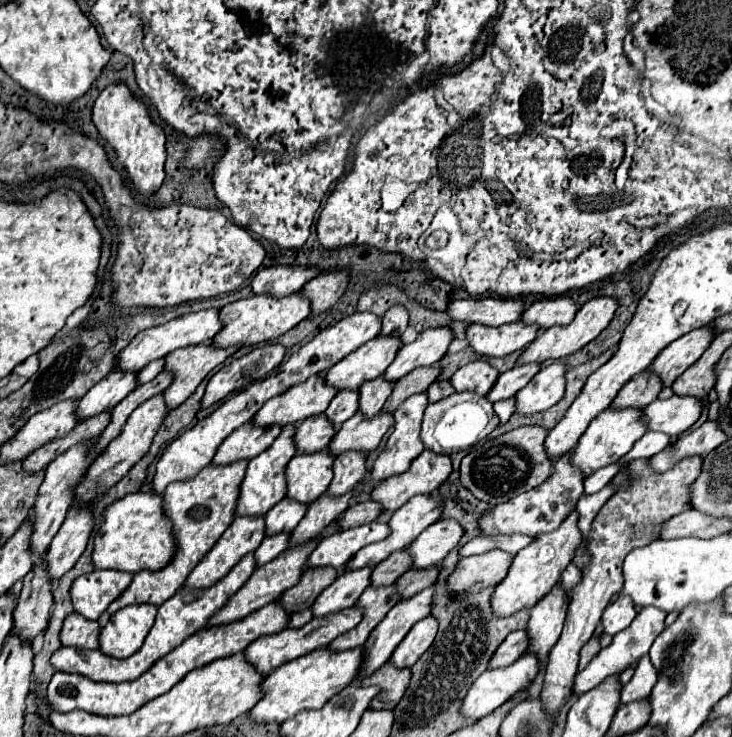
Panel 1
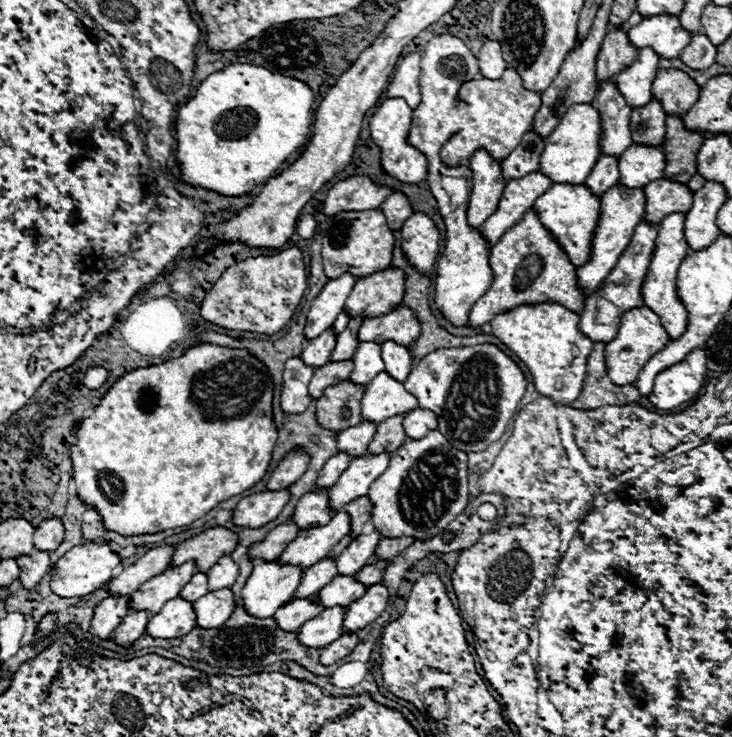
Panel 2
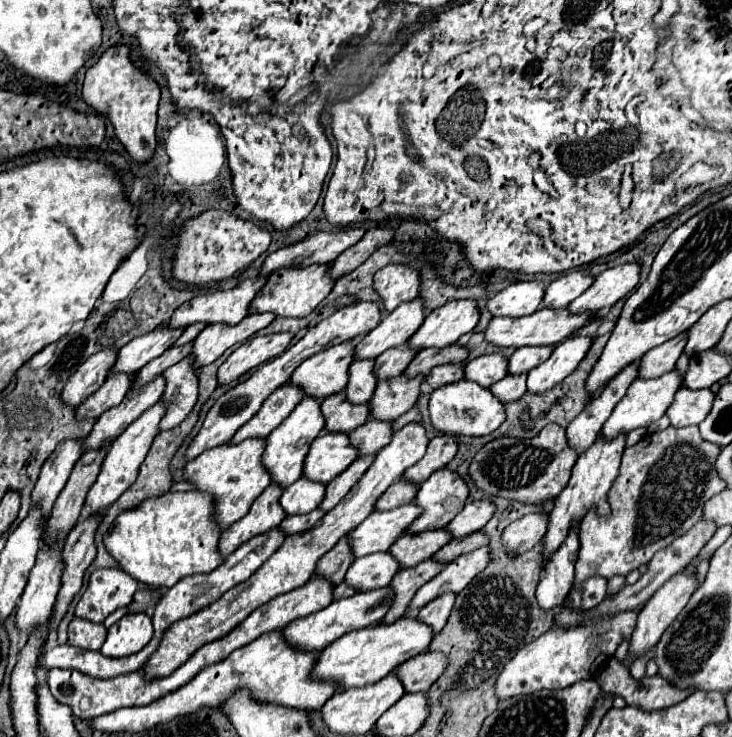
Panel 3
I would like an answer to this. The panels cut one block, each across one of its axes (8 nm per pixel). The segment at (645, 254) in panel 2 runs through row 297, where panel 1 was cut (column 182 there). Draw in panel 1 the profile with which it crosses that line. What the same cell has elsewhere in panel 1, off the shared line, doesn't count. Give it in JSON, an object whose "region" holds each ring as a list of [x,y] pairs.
{"region":[[[246,554],[230,572],[228,576],[224,576],[220,582],[216,582],[214,586],[210,586],[208,590],[202,592],[202,596],[198,600],[192,600],[192,602],[184,602],[182,600],[182,592],[174,594],[170,600],[166,600],[160,608],[158,608],[158,616],[156,616],[156,622],[150,630],[150,634],[146,636],[146,642],[142,644],[142,648],[124,658],[124,660],[118,660],[118,658],[112,658],[112,656],[106,656],[102,654],[100,650],[78,650],[78,648],[68,648],[68,646],[62,646],[58,648],[52,658],[50,658],[50,664],[54,666],[54,670],[58,672],[76,672],[76,674],[82,674],[90,680],[96,680],[96,682],[122,682],[122,680],[136,680],[140,674],[144,674],[146,670],[150,670],[150,666],[160,660],[162,656],[166,656],[170,650],[174,650],[176,646],[180,646],[188,636],[192,636],[194,632],[202,630],[208,626],[210,618],[230,600],[230,596],[234,596],[244,584],[246,580],[252,576],[254,572],[254,556],[252,554]]]}

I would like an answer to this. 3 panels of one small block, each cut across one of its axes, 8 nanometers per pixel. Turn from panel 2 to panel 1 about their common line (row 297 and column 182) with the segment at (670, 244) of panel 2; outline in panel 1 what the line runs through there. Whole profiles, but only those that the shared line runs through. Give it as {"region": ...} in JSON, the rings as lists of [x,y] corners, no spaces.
{"region":[[[268,604],[266,608],[258,608],[246,618],[222,626],[212,626],[198,630],[190,638],[186,638],[178,648],[174,648],[170,654],[166,654],[162,660],[158,660],[148,672],[144,672],[138,680],[132,682],[94,682],[78,674],[66,674],[66,672],[54,672],[50,684],[48,684],[48,702],[52,710],[56,712],[72,712],[72,710],[86,710],[100,716],[120,716],[130,714],[138,710],[142,704],[154,700],[156,696],[168,692],[176,682],[180,682],[190,670],[202,668],[212,660],[232,656],[236,652],[242,652],[250,642],[254,642],[260,636],[276,634],[284,630],[288,624],[288,614],[280,608],[280,604]]]}

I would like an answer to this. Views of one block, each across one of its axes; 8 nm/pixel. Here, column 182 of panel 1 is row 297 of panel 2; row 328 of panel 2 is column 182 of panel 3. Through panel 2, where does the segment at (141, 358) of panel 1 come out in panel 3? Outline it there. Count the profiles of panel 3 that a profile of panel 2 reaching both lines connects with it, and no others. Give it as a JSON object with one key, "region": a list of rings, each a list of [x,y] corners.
{"region":[[[254,276],[230,290],[208,292],[184,302],[172,316],[170,326],[186,328],[194,322],[236,324],[250,314],[250,304],[266,284],[268,276]]]}

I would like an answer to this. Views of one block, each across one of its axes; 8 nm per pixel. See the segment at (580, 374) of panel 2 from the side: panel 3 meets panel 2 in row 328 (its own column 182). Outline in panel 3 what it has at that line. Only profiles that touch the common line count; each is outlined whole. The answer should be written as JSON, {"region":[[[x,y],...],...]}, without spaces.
{"region":[[[198,490],[150,498],[150,502],[142,502],[138,510],[122,512],[114,528],[106,534],[104,544],[120,568],[140,584],[168,590],[178,580],[200,572],[208,574],[224,562],[218,552],[222,528],[214,520],[214,510],[214,496]]]}

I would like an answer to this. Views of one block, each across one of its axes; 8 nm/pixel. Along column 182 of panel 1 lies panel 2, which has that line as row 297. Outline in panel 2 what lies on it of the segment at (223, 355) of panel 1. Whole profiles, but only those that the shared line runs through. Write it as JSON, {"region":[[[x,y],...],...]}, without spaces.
{"region":[[[388,268],[356,280],[350,296],[346,298],[344,312],[350,318],[382,316],[392,312],[400,304],[402,294],[404,294],[404,272]]]}

